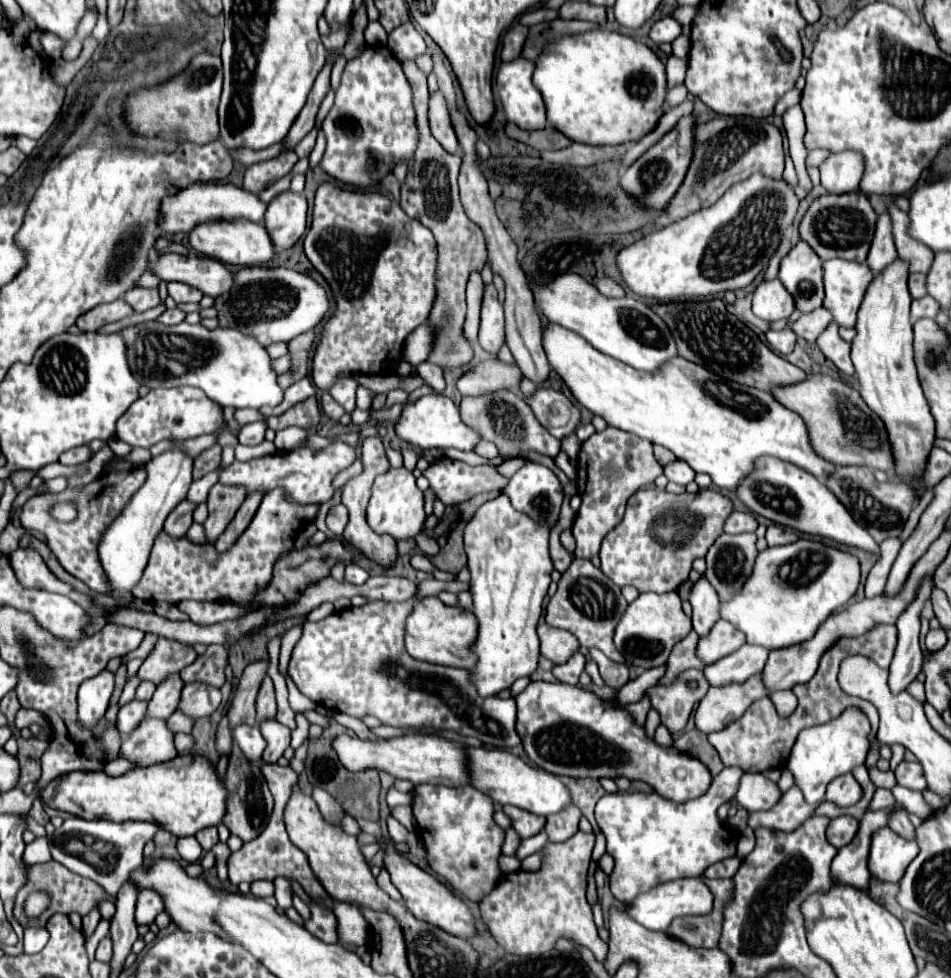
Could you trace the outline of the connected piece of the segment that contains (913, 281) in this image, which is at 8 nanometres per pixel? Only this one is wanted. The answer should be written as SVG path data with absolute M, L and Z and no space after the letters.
M910 274L910 280L908 280L908 286L910 286L910 294L912 298L922 298L926 296L926 274Z

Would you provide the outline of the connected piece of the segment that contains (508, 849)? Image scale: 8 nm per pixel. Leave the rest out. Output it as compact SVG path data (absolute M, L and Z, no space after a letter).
M508 828L506 830L506 840L504 840L504 846L502 846L502 852L508 854L508 856L514 856L518 846L520 846L520 834L514 830L514 828Z

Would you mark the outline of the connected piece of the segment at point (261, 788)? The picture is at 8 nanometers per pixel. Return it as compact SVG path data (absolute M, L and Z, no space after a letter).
M232 744L232 756L228 762L228 770L226 770L226 790L228 790L228 800L226 800L226 814L224 814L224 824L226 828L240 836L244 842L254 840L266 826L268 818L272 814L272 806L274 806L274 798L268 790L266 778L260 770L260 766L250 764L250 760L240 752L240 748L236 744Z

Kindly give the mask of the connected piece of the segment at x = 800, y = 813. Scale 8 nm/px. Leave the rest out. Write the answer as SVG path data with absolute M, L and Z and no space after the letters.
M794 786L794 788L790 788L788 792L784 792L784 796L782 796L780 804L776 804L776 808L772 808L772 810L768 810L768 812L750 814L750 818L748 818L748 826L750 826L750 828L766 826L766 828L774 828L774 830L794 830L794 828L798 828L804 820L808 820L808 818L816 812L816 808L818 808L820 804L822 804L822 802L818 802L818 804L808 804L808 802L804 800L800 788Z

